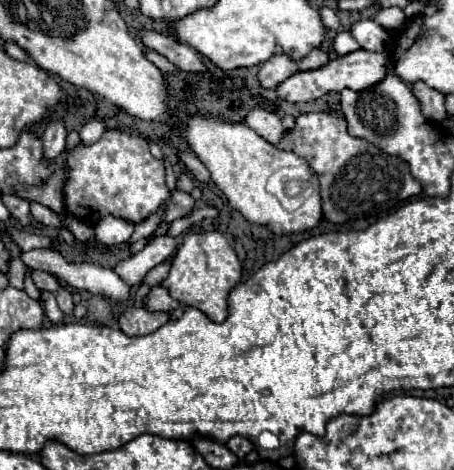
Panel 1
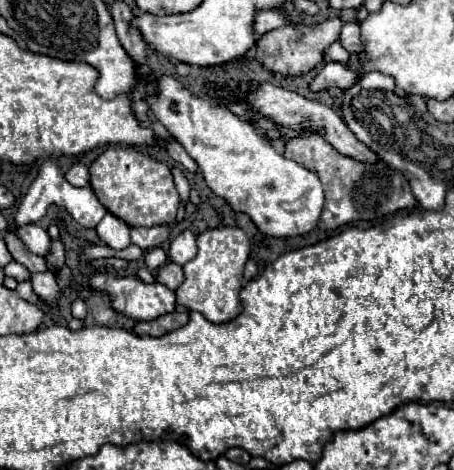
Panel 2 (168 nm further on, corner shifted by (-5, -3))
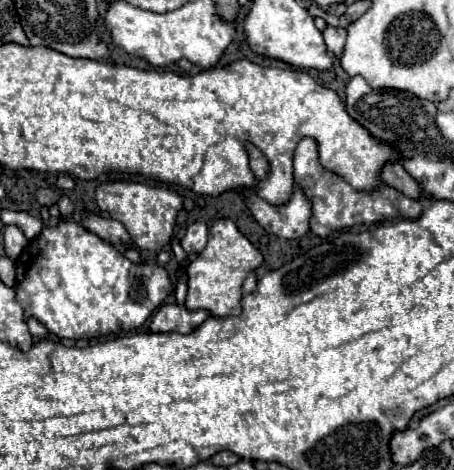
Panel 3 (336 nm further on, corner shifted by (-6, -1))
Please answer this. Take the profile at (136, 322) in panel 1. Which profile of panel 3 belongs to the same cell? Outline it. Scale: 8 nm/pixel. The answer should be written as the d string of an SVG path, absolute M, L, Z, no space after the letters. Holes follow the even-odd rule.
M164 304L158 308L150 322L152 332L180 332L190 334L194 328L198 328L206 318L212 314L208 310L188 310L186 306L178 304Z

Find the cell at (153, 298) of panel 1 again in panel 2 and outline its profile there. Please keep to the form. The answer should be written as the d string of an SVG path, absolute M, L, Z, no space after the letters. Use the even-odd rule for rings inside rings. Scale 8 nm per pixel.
M97 272L83 282L107 290L111 306L135 320L155 320L163 314L175 312L175 292L159 282L145 284L139 278L115 278L105 272Z

